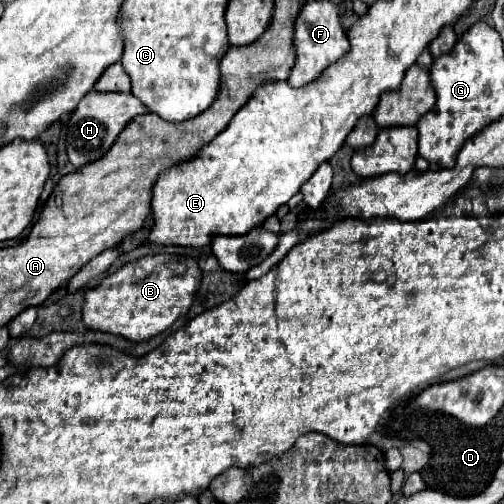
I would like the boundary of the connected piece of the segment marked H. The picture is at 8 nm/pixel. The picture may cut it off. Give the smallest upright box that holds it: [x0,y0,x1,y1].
[67,91,147,167]

